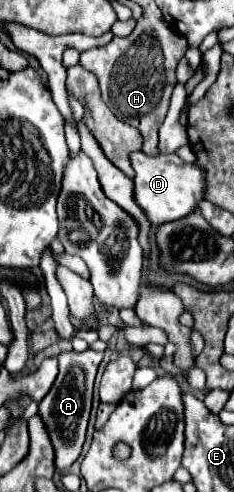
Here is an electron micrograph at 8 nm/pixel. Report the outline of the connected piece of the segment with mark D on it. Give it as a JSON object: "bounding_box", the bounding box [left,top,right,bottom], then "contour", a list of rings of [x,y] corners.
{"bounding_box":[130,150,204,226],"contour":[[[138,150],[132,152],[130,162],[134,168],[136,204],[144,210],[146,218],[154,226],[188,216],[204,194],[204,172],[196,164],[184,164],[176,154],[148,156],[142,150]]]}

